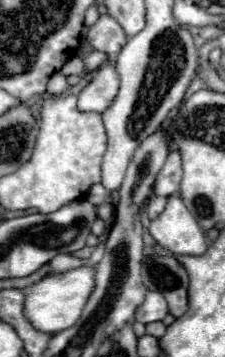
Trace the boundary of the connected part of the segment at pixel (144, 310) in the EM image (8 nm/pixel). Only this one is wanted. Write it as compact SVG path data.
M147 291L145 301L137 307L135 321L153 323L153 321L161 321L167 313L169 313L169 309L167 309L165 297L161 293L157 293L157 291Z

